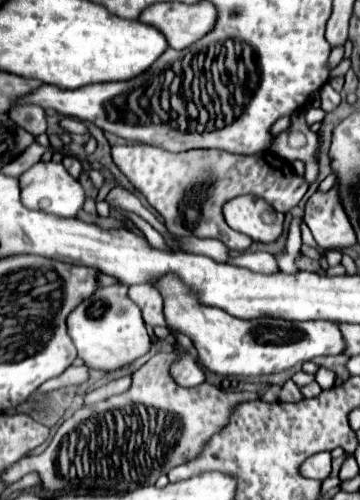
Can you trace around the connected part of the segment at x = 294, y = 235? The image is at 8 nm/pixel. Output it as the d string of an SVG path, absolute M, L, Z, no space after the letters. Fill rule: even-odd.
M292 219L286 247L300 247L302 245L302 241L300 241L300 223L302 223L302 219Z

